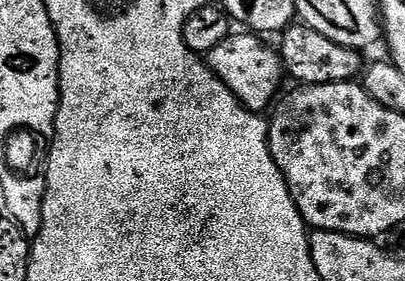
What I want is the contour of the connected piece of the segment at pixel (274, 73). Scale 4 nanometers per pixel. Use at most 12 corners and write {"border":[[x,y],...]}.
{"border":[[232,33],[209,67],[253,113],[274,103],[280,53],[258,35]]}

